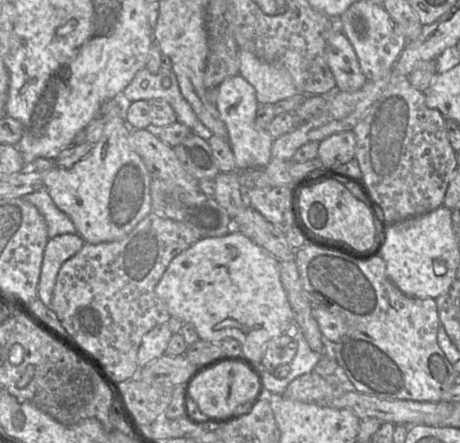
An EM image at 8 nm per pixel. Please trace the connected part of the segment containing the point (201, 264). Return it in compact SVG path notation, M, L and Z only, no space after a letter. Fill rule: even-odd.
M238 230L221 237L200 238L175 256L157 283L155 293L171 316L195 326L201 340L221 343L226 338L236 339L241 344L242 354L258 369L268 342L295 325L280 279L280 261Z

